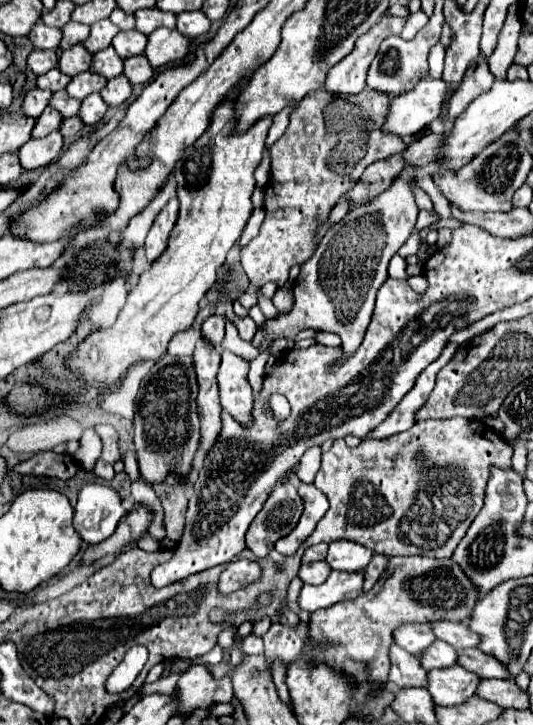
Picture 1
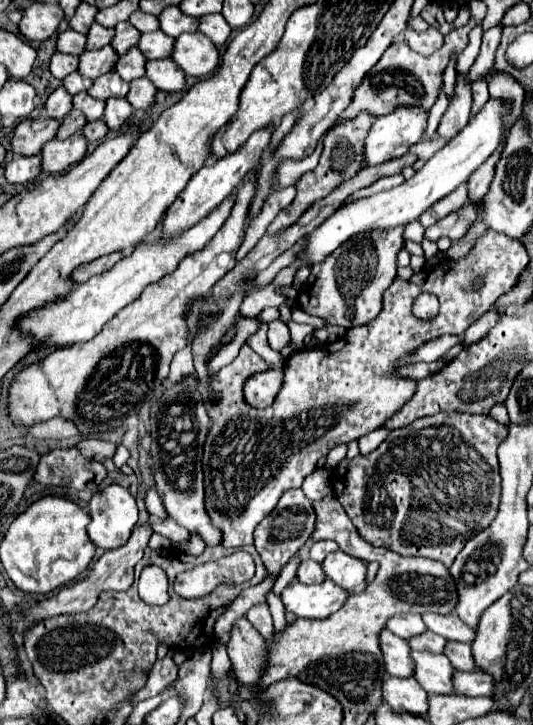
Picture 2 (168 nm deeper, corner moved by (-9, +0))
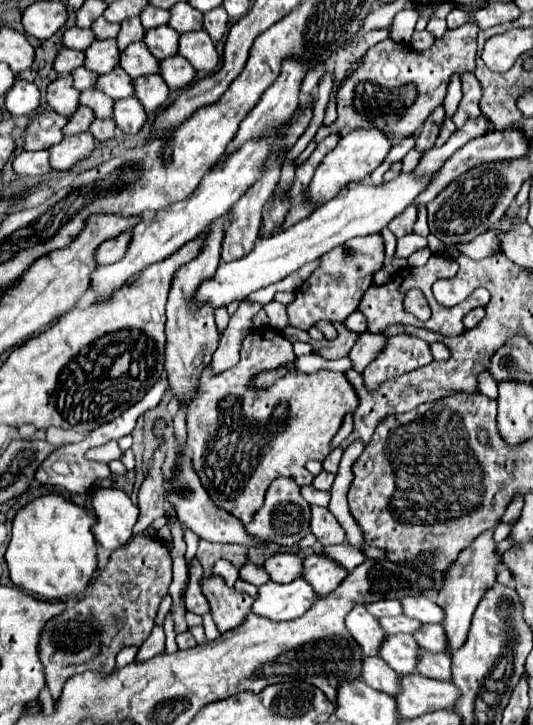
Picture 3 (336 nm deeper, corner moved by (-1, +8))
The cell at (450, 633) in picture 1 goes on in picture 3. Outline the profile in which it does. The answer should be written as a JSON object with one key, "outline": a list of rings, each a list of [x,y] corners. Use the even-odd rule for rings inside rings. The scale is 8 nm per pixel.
{"outline":[[[407,596],[401,600],[401,608],[405,616],[411,616],[419,622],[441,622],[443,620],[443,610],[429,598],[425,596]]]}

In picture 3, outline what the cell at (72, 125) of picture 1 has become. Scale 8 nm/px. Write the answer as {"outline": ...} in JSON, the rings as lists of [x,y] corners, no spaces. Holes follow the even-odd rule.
{"outline":[[[105,118],[105,120],[95,120],[95,124],[91,124],[91,128],[89,128],[89,132],[99,140],[99,142],[103,142],[103,140],[111,140],[111,138],[115,138],[115,120],[113,118]]]}

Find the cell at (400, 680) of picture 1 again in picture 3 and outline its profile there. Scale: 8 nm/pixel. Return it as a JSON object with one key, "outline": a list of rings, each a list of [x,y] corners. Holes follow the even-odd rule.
{"outline":[[[355,604],[353,610],[345,618],[345,626],[353,640],[363,648],[365,656],[375,656],[379,650],[379,640],[383,640],[385,632],[379,628],[377,618],[373,618],[367,610],[365,604]]]}

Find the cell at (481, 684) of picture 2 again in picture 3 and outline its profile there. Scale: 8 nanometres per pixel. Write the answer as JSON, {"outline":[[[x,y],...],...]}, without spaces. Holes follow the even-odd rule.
{"outline":[[[419,648],[417,672],[435,680],[451,680],[451,656],[445,652],[429,652]]]}

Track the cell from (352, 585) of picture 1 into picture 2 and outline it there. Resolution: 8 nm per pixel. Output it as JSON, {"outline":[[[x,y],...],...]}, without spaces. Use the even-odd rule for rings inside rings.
{"outline":[[[325,580],[323,584],[315,586],[291,582],[281,594],[285,608],[299,618],[327,618],[329,614],[337,612],[347,598],[349,592],[337,586],[333,580]]]}

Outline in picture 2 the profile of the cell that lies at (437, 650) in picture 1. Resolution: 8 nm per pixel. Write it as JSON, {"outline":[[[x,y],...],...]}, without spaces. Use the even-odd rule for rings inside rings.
{"outline":[[[425,632],[425,634],[419,634],[415,638],[409,640],[411,644],[411,650],[419,650],[419,652],[433,652],[433,654],[443,654],[445,652],[445,646],[447,646],[447,640],[439,634],[433,634],[433,632]]]}

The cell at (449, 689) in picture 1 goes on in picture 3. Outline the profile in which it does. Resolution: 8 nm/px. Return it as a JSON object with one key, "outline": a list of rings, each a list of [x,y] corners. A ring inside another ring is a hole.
{"outline":[[[411,634],[385,636],[379,648],[379,658],[387,662],[397,674],[413,674],[417,664],[417,644]]]}

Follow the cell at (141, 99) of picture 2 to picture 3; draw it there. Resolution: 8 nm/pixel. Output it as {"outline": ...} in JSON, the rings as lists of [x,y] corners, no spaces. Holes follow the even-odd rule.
{"outline":[[[143,76],[139,80],[133,80],[133,84],[135,84],[135,96],[141,100],[143,108],[149,114],[157,112],[169,98],[169,88],[161,76]]]}

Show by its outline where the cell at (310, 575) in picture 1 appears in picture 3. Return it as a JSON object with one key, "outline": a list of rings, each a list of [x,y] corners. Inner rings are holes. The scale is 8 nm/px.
{"outline":[[[289,552],[285,554],[273,554],[265,560],[263,568],[265,572],[269,574],[269,578],[273,582],[279,582],[279,584],[287,584],[295,578],[301,576],[301,556],[291,556]]]}

